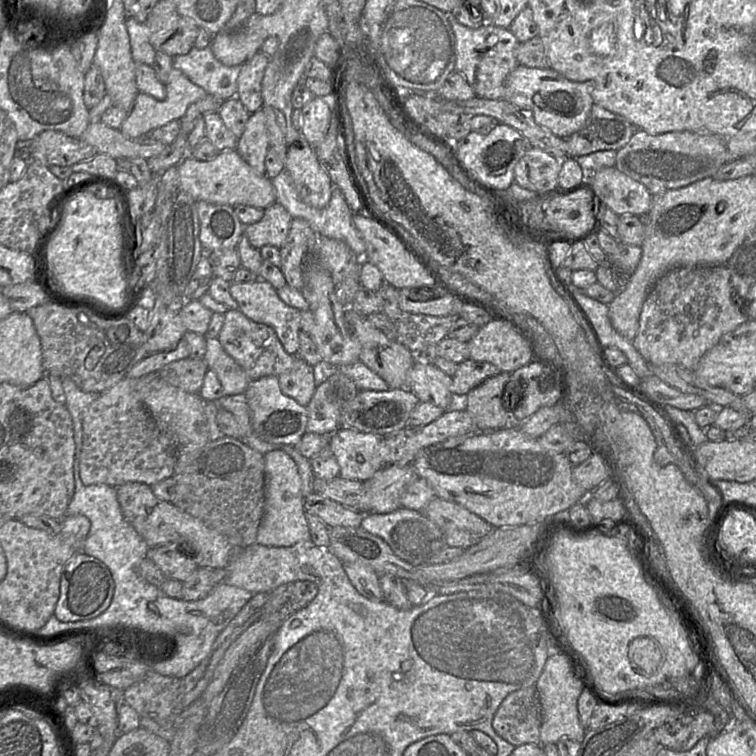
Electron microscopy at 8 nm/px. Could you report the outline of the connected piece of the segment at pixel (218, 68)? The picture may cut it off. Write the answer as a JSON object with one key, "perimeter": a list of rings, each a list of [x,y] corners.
{"perimeter":[[[193,47],[186,55],[172,58],[173,67],[180,69],[192,83],[203,88],[207,94],[222,100],[237,97],[237,79],[243,65],[223,65],[215,58],[210,47]]]}

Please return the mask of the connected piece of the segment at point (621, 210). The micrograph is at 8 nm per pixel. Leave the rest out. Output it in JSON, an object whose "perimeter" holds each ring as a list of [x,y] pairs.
{"perimeter":[[[613,167],[586,175],[593,195],[617,215],[645,216],[651,209],[653,195],[640,182]]]}

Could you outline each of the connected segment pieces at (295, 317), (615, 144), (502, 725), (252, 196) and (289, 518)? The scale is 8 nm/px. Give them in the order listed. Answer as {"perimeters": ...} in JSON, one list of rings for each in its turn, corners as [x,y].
{"perimeters":[[[[257,279],[255,282],[230,283],[230,294],[238,304],[238,309],[254,322],[270,326],[276,333],[285,351],[298,355],[301,329],[301,311],[288,306],[278,296],[277,290],[267,281]]],[[[593,104],[585,125],[562,139],[566,142],[568,157],[576,158],[601,150],[618,151],[630,141],[635,131],[635,126],[623,116],[610,112],[598,104]]],[[[535,686],[508,694],[498,707],[492,727],[495,732],[513,746],[540,745],[542,707]]],[[[236,149],[221,151],[211,161],[199,161],[186,156],[177,167],[180,191],[187,192],[196,202],[206,201],[233,208],[242,204],[261,209],[276,203],[276,192],[271,179],[258,175]]],[[[270,451],[265,458],[265,504],[256,543],[264,546],[289,547],[311,545],[311,534],[305,516],[301,478],[294,460],[284,451]]]]}

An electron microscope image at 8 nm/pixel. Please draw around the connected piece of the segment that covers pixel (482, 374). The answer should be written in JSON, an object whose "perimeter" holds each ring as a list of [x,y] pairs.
{"perimeter":[[[465,360],[458,364],[457,370],[452,376],[451,392],[458,401],[461,401],[469,391],[500,372],[498,367],[489,362]]]}

